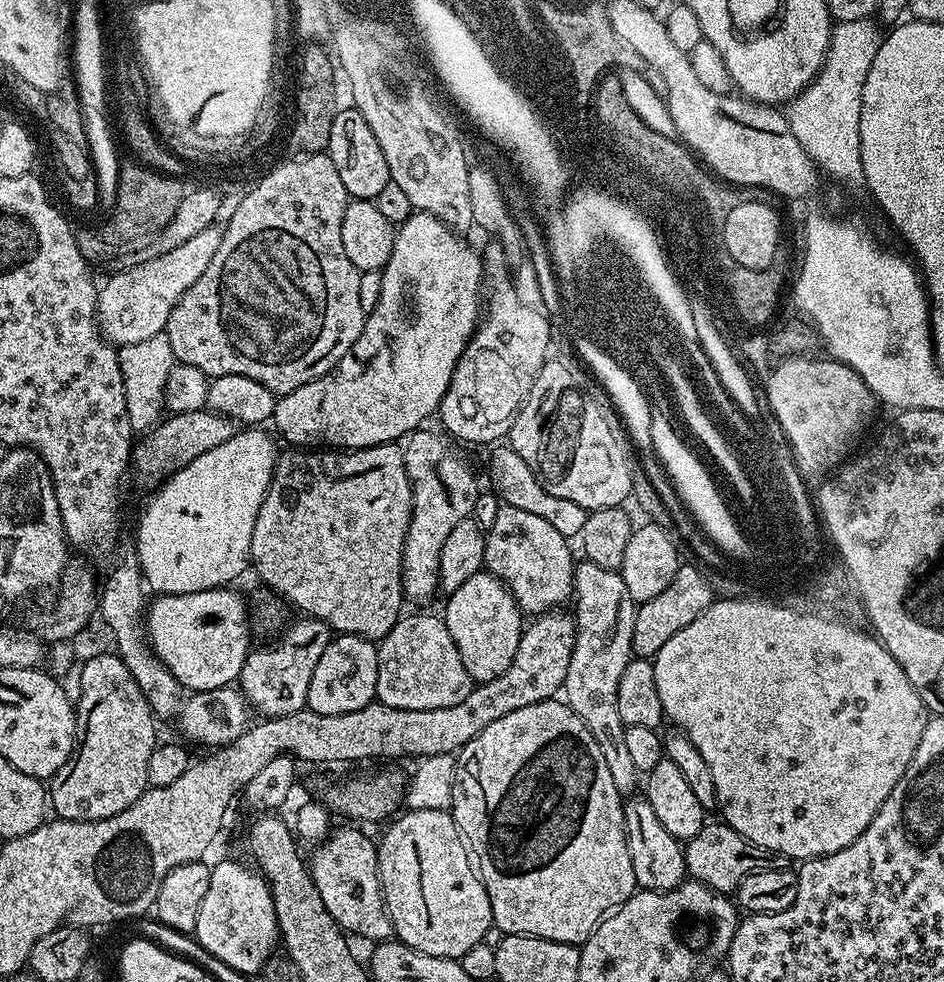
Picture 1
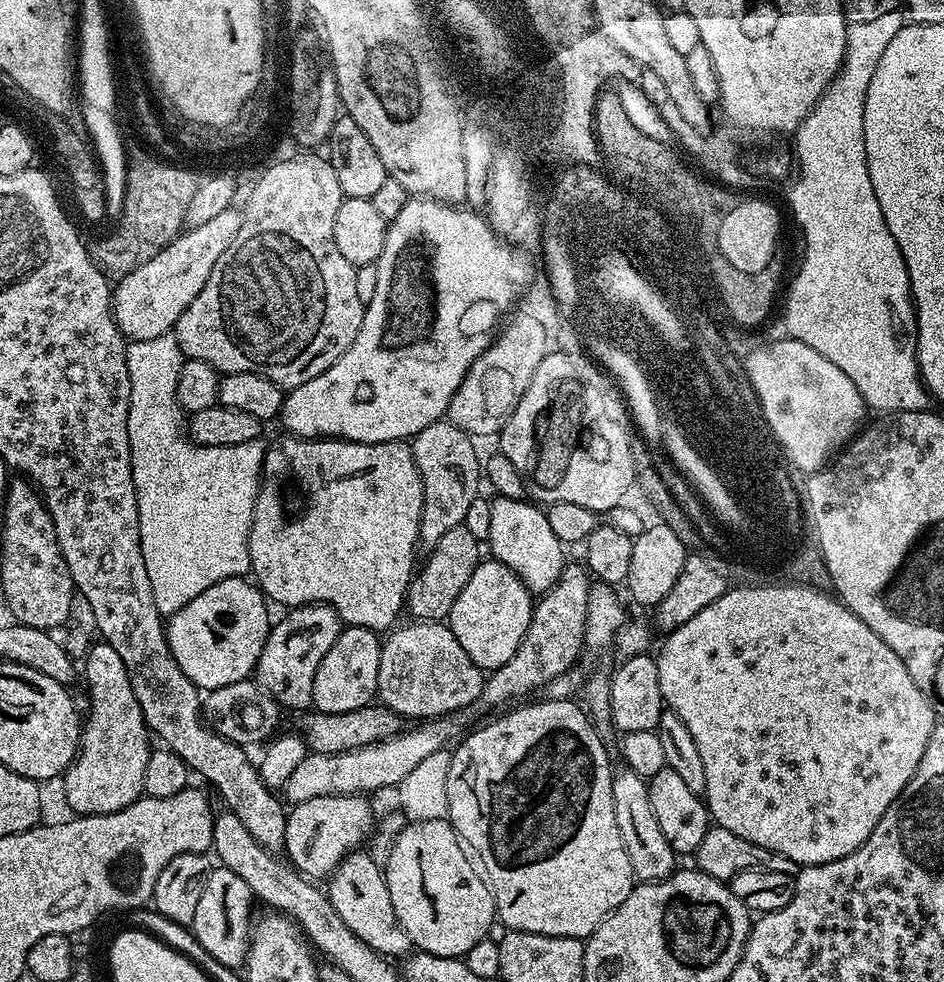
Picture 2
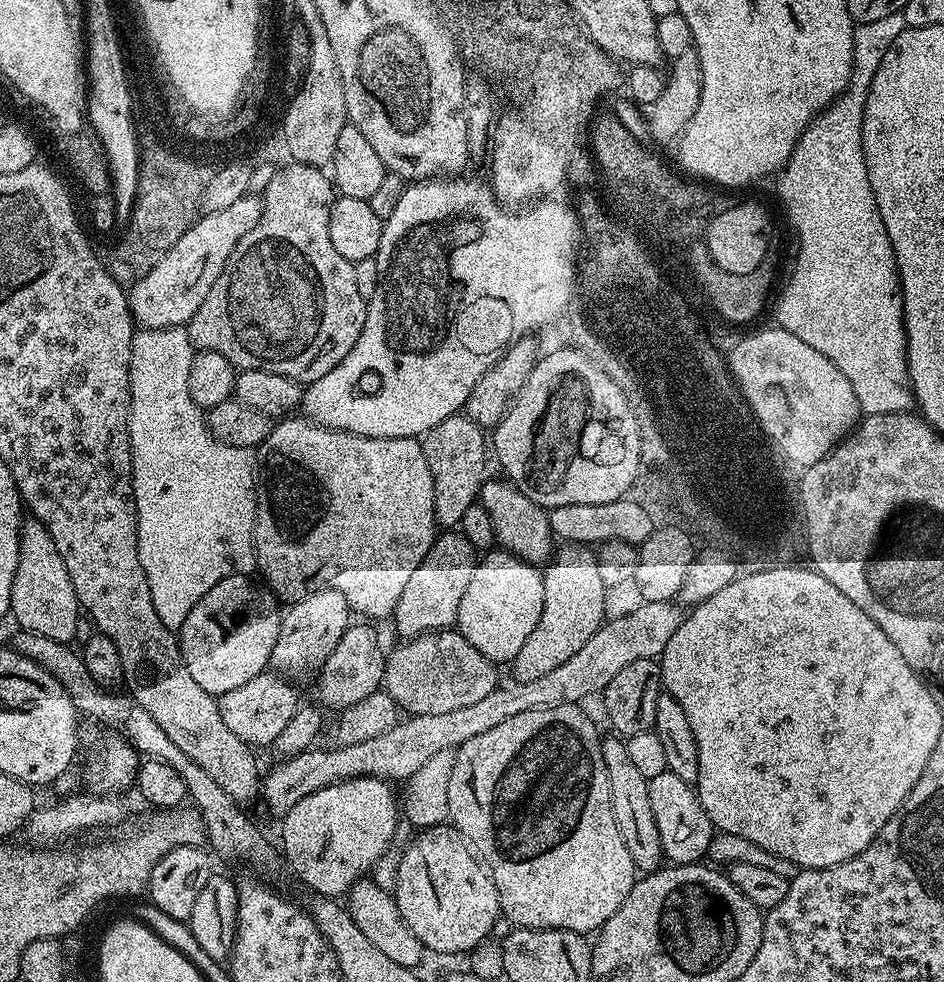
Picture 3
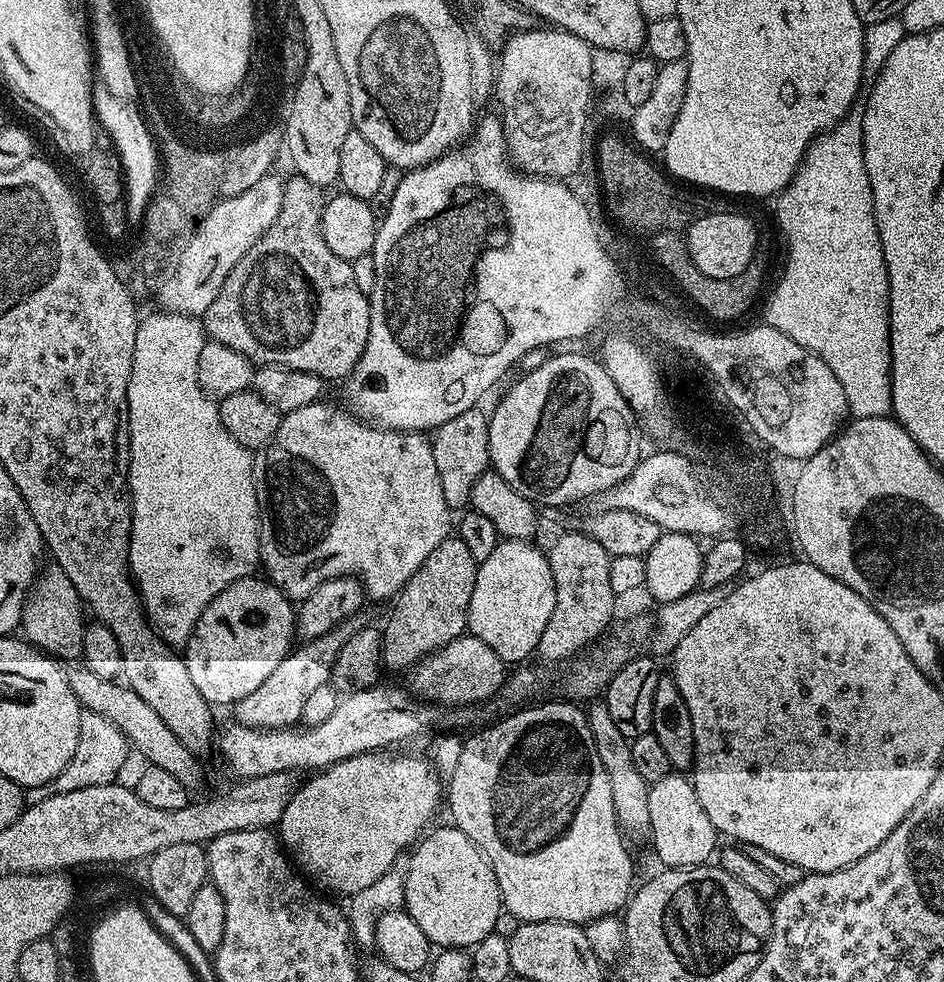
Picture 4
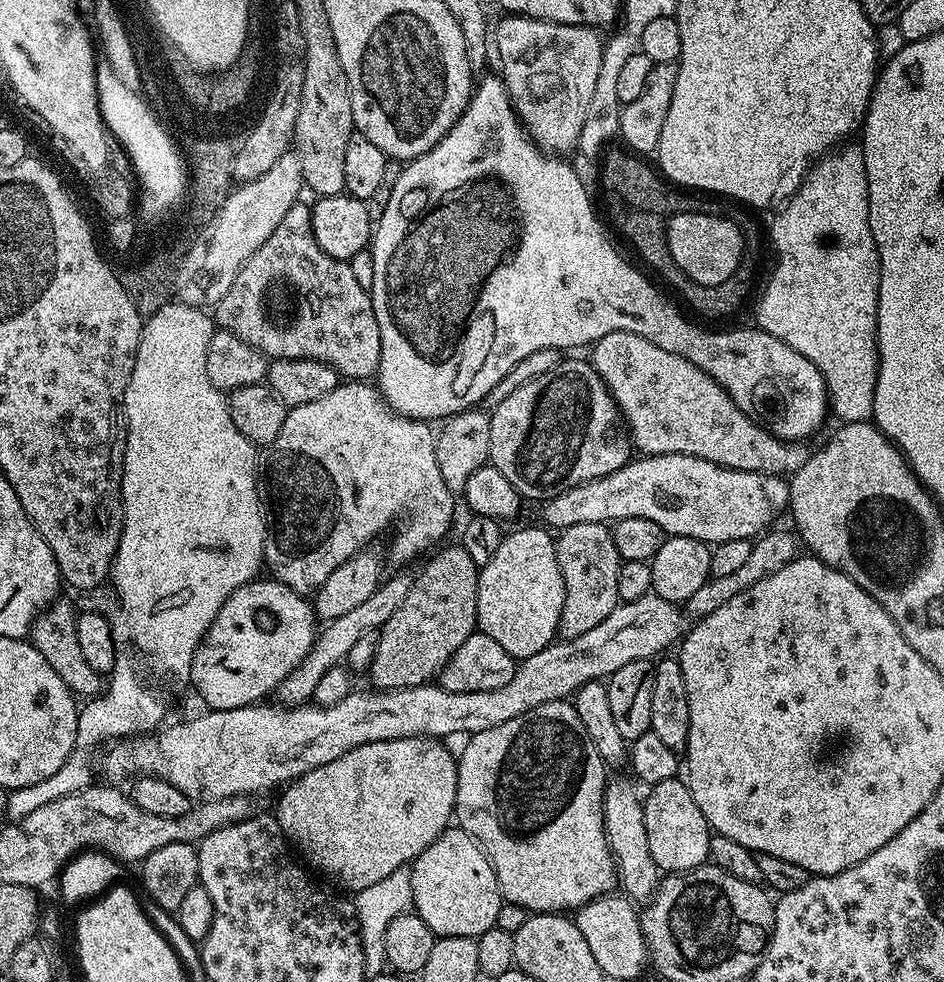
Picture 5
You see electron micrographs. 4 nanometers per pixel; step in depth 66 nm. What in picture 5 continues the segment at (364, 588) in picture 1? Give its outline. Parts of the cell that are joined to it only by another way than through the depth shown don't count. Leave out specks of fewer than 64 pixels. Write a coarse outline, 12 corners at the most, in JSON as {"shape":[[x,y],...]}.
{"shape":[[368,382],[288,409],[256,466],[264,562],[295,592],[396,519],[456,516],[437,433]]}

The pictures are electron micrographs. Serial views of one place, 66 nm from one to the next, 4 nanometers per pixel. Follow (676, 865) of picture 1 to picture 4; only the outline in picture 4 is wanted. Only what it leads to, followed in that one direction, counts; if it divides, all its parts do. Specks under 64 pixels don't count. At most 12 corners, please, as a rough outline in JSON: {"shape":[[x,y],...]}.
{"shape":[[597,698],[587,705],[594,750],[610,778],[616,821],[627,835],[652,834],[649,783],[632,742]]}

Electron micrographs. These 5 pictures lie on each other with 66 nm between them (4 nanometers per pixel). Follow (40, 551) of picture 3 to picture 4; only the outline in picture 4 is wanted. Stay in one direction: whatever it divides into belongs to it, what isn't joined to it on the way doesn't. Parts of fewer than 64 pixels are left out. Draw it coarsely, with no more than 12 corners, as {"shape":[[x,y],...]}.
{"shape":[[37,575],[20,615],[23,639],[79,661],[86,627],[74,582]]}

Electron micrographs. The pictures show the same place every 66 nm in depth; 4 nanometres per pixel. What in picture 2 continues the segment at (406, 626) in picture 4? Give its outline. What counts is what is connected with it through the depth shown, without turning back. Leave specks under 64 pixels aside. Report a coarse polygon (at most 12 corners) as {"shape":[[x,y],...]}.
{"shape":[[463,526],[431,545],[406,608],[420,622],[450,614],[482,559]]}

